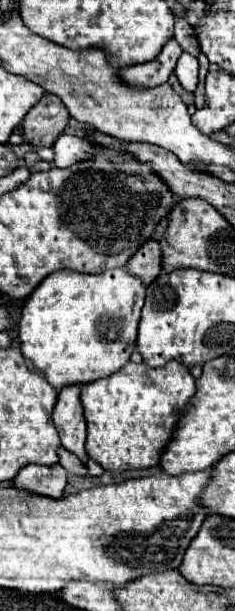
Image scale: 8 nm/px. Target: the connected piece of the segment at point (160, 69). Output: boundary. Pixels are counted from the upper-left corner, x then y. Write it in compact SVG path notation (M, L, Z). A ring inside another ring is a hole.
M169 39L163 47L163 51L153 59L145 63L137 63L125 69L119 69L119 75L123 81L131 83L133 87L155 87L169 79L169 75L175 69L175 63L179 55L183 53L181 45L175 39Z

